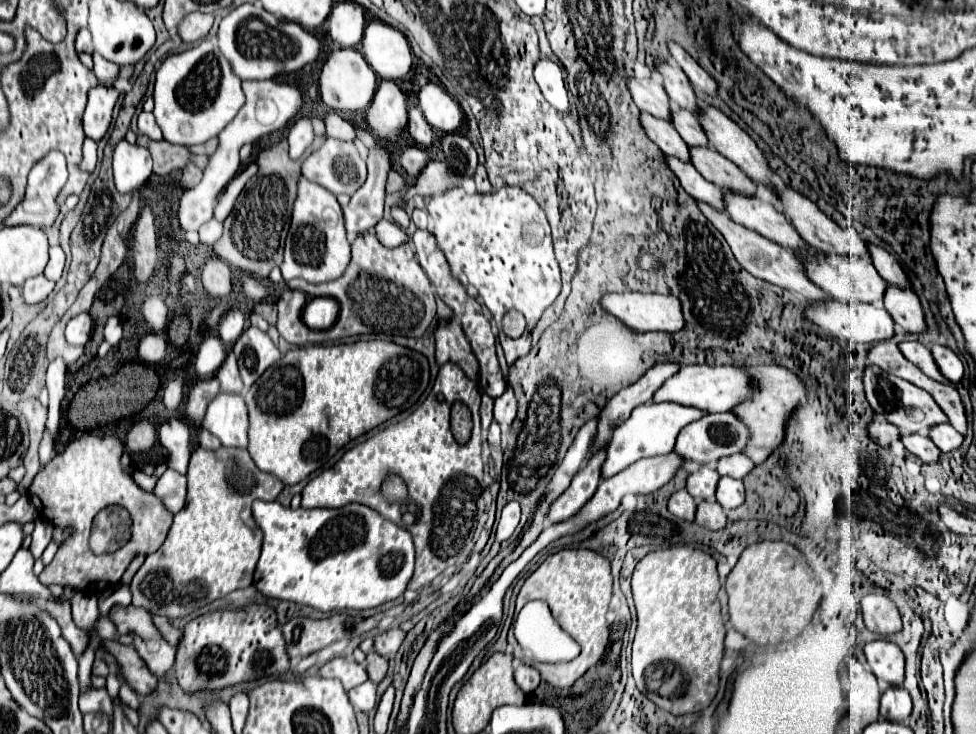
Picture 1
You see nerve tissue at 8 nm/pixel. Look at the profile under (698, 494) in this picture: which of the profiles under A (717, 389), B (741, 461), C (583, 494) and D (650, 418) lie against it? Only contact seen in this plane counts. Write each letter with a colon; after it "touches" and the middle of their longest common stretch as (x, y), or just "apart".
A: apart
B: touches (716, 471)
C: apart
D: apart

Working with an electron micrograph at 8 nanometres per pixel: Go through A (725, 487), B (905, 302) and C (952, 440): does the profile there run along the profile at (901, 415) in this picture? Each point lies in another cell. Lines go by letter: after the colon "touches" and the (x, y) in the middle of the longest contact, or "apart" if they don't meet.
A: apart
B: apart
C: touches (938, 424)

